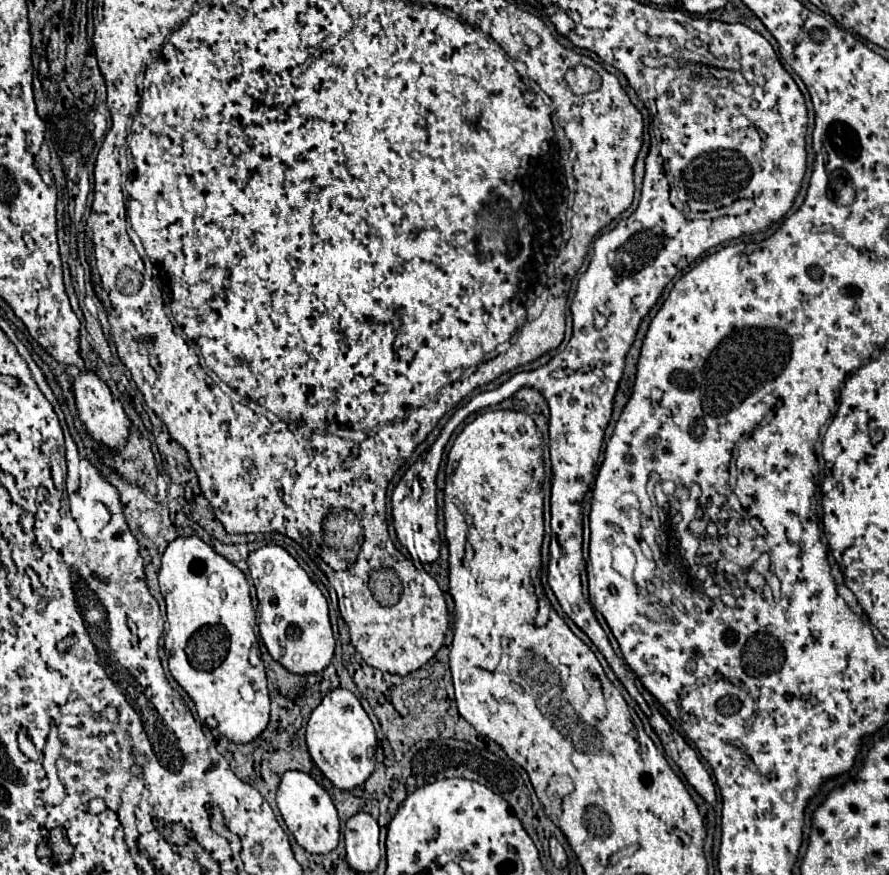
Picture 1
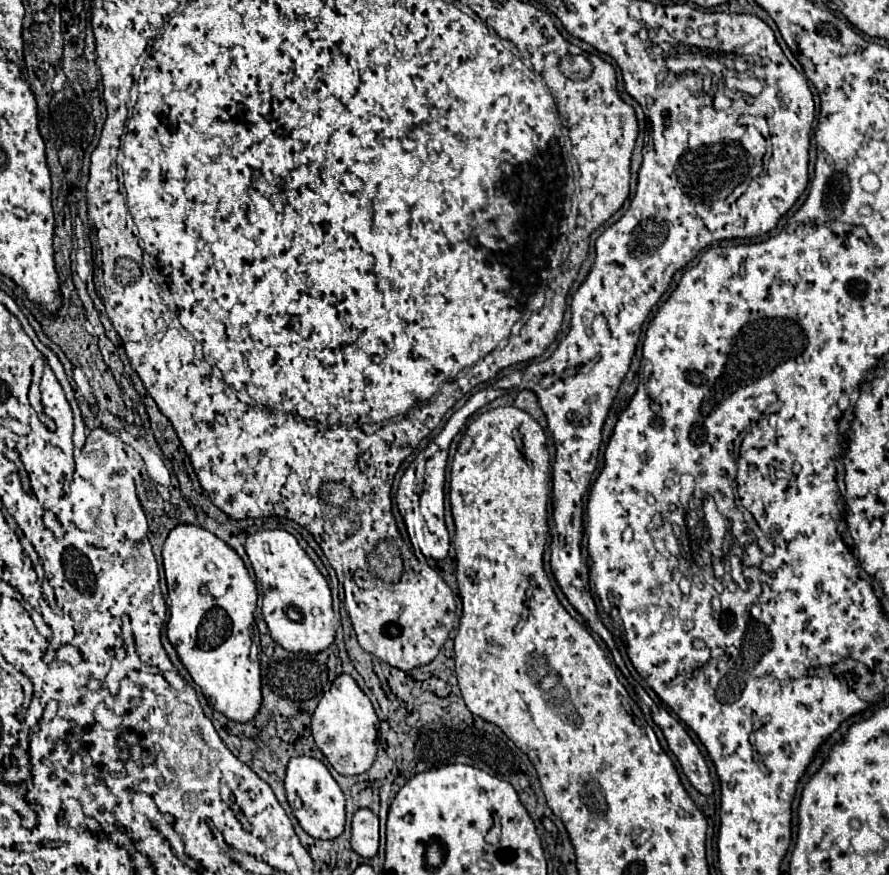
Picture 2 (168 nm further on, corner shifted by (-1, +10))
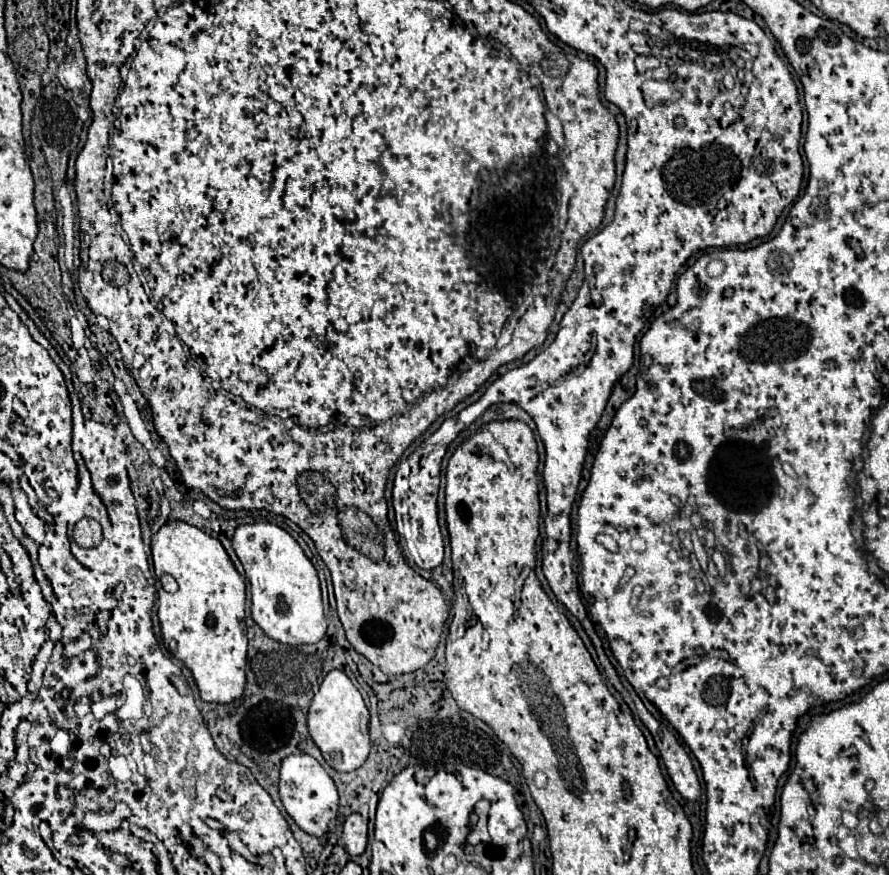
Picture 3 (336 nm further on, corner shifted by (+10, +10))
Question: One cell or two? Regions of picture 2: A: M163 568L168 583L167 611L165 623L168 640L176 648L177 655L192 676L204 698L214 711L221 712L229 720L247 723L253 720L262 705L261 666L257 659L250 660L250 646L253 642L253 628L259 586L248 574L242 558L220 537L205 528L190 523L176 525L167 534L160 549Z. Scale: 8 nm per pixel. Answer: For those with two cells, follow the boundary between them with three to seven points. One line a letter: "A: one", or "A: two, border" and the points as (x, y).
A: one

